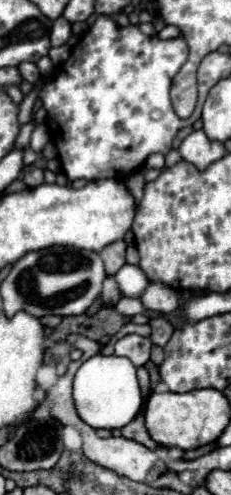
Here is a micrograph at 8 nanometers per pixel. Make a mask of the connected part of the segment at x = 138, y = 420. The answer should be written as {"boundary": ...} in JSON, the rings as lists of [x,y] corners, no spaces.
{"boundary":[[[145,405],[141,407],[141,411],[137,413],[137,417],[131,423],[127,423],[125,427],[121,427],[121,435],[127,437],[127,439],[133,439],[137,443],[143,443],[149,449],[157,449],[159,445],[147,435],[147,427],[143,427],[143,411],[145,411]]]}

